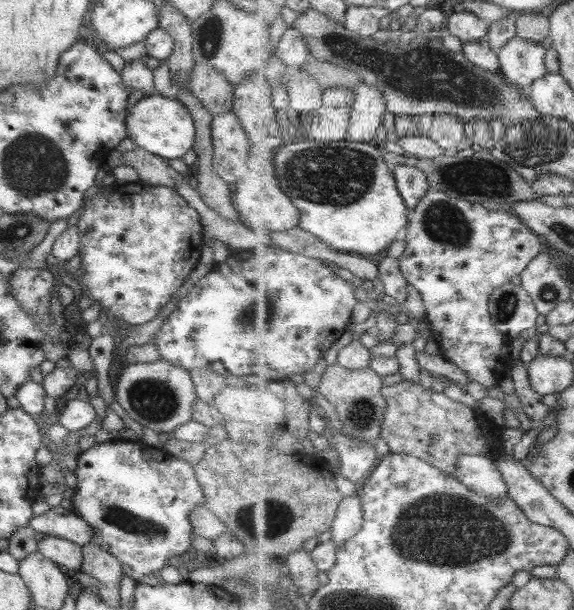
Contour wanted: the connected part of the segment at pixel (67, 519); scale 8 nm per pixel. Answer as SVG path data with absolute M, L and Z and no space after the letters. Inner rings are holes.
M50 508L38 516L33 516L28 525L37 534L45 534L54 538L68 540L81 547L92 541L92 528L80 520L74 512L57 514Z

